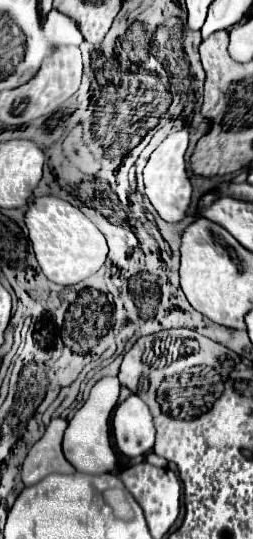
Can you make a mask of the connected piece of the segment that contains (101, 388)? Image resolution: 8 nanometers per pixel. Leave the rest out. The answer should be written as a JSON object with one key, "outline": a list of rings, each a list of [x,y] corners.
{"outline":[[[102,378],[102,380],[98,380],[92,386],[90,396],[84,402],[84,406],[68,422],[62,446],[64,446],[66,460],[78,472],[84,472],[84,474],[104,474],[104,472],[116,472],[118,470],[118,458],[116,458],[116,452],[112,450],[110,428],[108,428],[110,414],[112,414],[116,402],[118,402],[118,394],[120,394],[118,378]]]}

